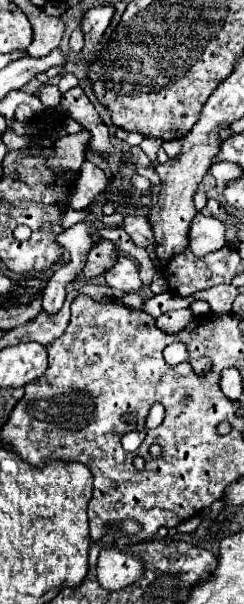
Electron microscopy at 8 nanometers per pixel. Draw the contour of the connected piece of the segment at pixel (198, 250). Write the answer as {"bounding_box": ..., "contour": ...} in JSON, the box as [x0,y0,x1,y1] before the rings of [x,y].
{"bounding_box":[188,213,226,257],"contour":[[[198,213],[192,219],[192,225],[190,225],[190,233],[188,233],[190,245],[188,245],[188,249],[198,257],[222,249],[226,245],[224,229],[226,227],[218,219],[204,217],[202,213]]]}

